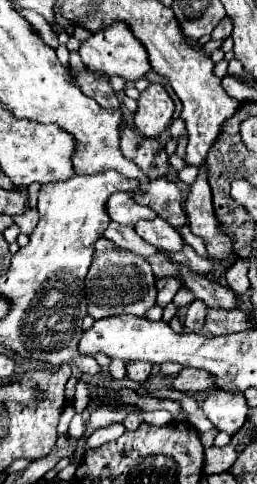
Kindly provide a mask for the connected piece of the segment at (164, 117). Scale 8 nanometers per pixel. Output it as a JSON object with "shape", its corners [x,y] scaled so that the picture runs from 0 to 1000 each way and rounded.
{"shape":[[[584,174],[537,202],[537,227],[521,240],[521,260],[553,281],[630,277],[677,236],[677,211],[630,174]]]}

